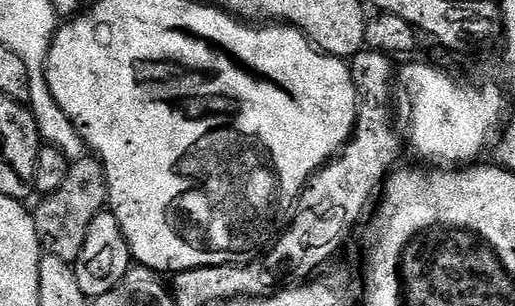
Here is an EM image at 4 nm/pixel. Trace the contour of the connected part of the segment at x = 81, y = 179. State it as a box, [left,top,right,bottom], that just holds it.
[33,156,108,264]

